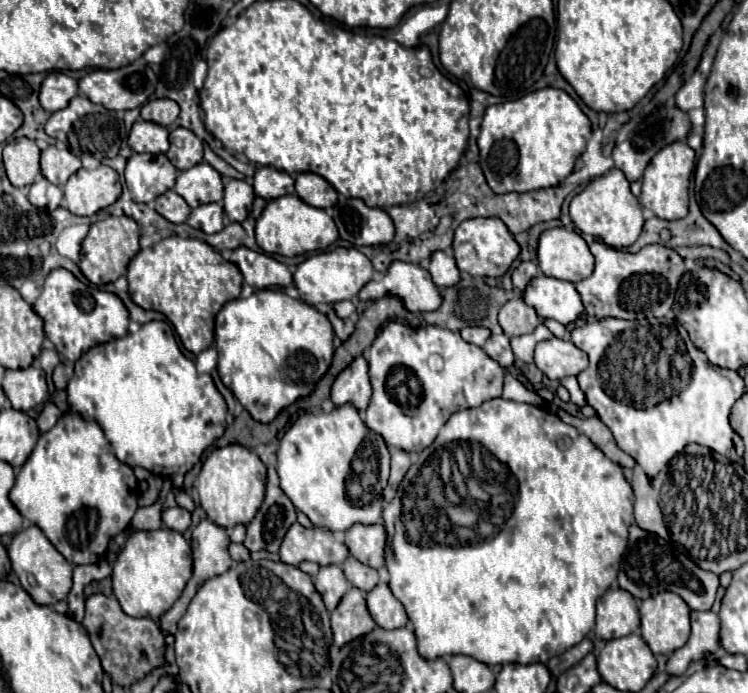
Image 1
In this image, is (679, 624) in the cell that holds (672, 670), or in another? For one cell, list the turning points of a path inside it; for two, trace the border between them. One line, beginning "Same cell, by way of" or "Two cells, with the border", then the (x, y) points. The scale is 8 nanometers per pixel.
Two cells, with the border (669, 656), (675, 650), (678, 650), (681, 646), (684, 646), (685, 642), (687, 642), (687, 640), (689, 639), (691, 631), (690, 613), (692, 611)

